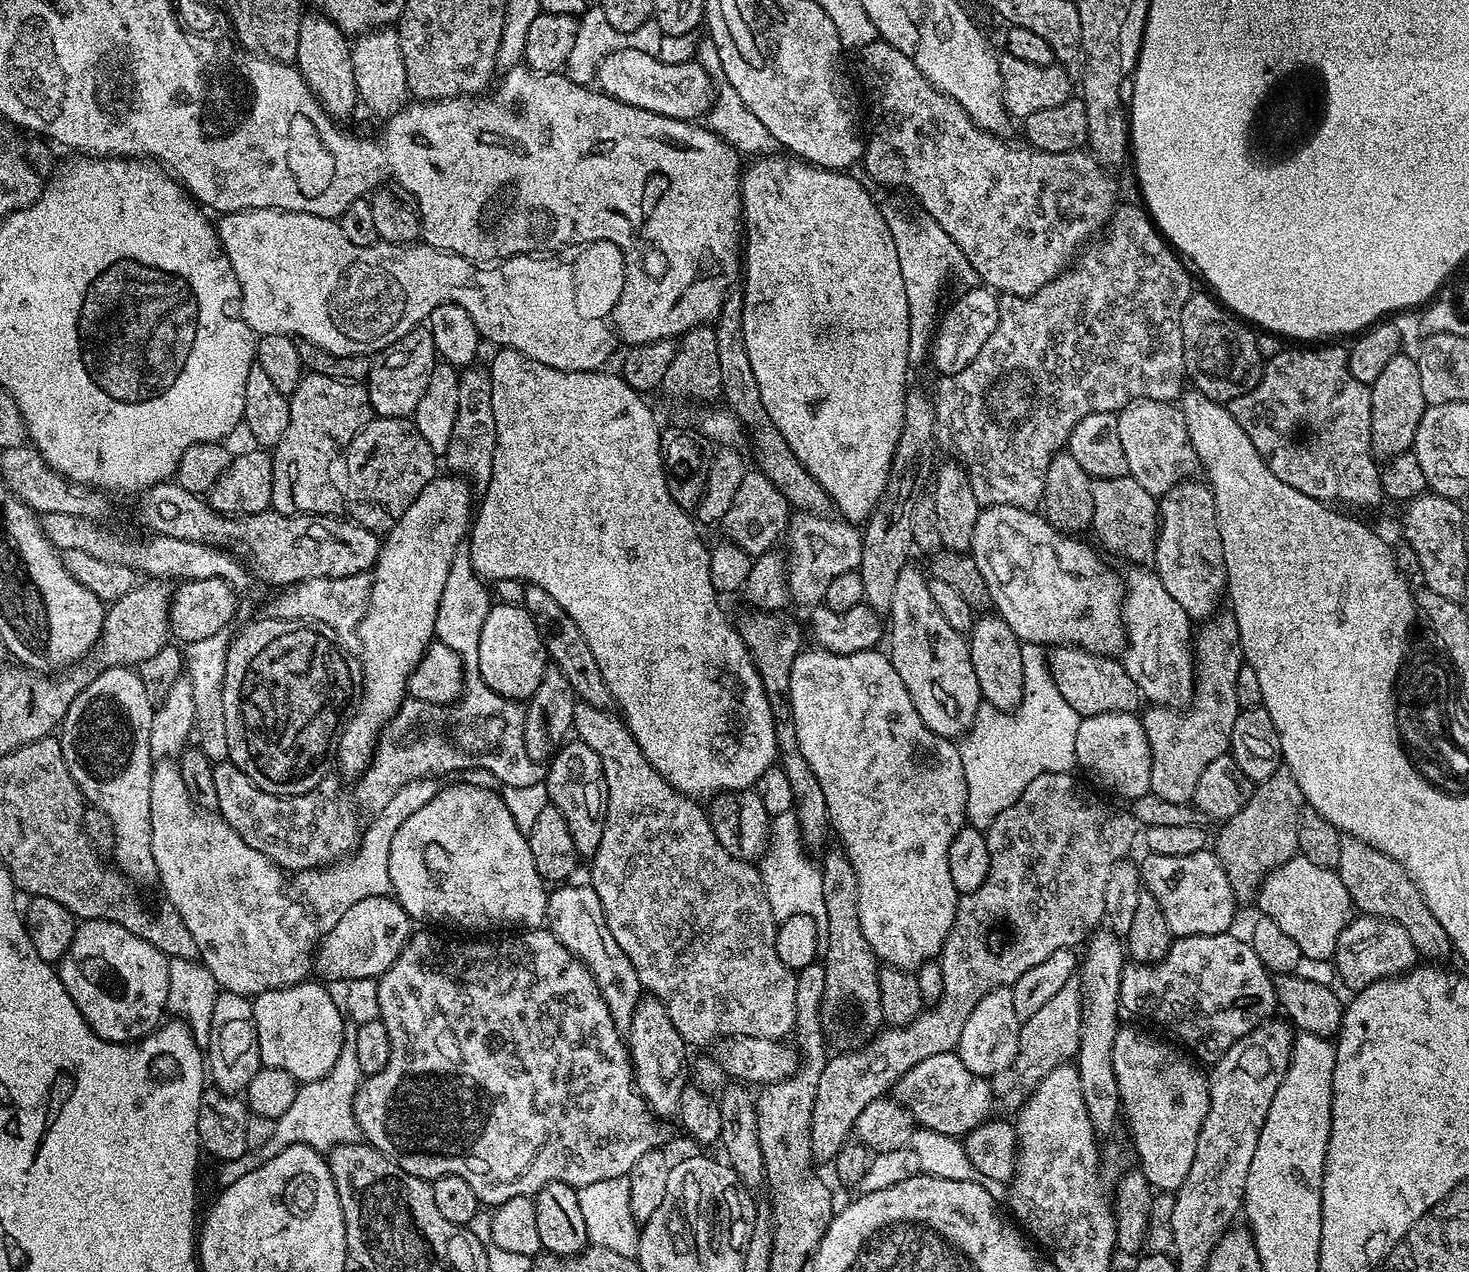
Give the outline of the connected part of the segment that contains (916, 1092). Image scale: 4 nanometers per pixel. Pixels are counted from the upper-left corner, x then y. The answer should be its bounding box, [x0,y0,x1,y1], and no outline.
[894,1052,994,1138]

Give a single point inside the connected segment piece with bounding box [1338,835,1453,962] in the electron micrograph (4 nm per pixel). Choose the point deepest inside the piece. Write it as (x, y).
(1378, 886)

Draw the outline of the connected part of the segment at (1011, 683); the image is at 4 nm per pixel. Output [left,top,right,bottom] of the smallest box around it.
[967,614,1024,712]

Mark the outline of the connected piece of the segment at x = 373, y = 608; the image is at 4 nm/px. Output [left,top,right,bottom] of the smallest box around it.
[334,474,474,778]

